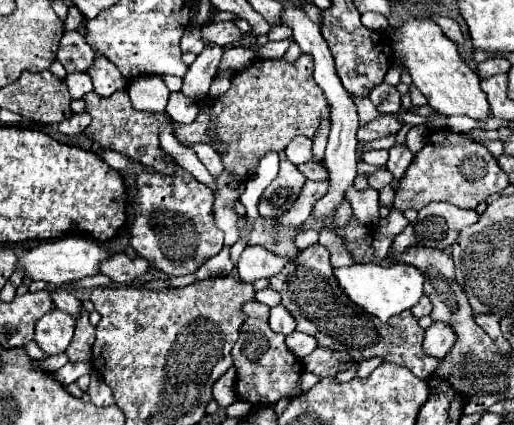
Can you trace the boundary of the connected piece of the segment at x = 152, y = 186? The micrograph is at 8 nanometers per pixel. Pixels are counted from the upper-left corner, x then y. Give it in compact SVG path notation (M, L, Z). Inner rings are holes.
M178 166L174 176L142 172L136 176L138 196L132 202L132 248L166 276L186 276L222 250L224 234L214 222L214 192Z

